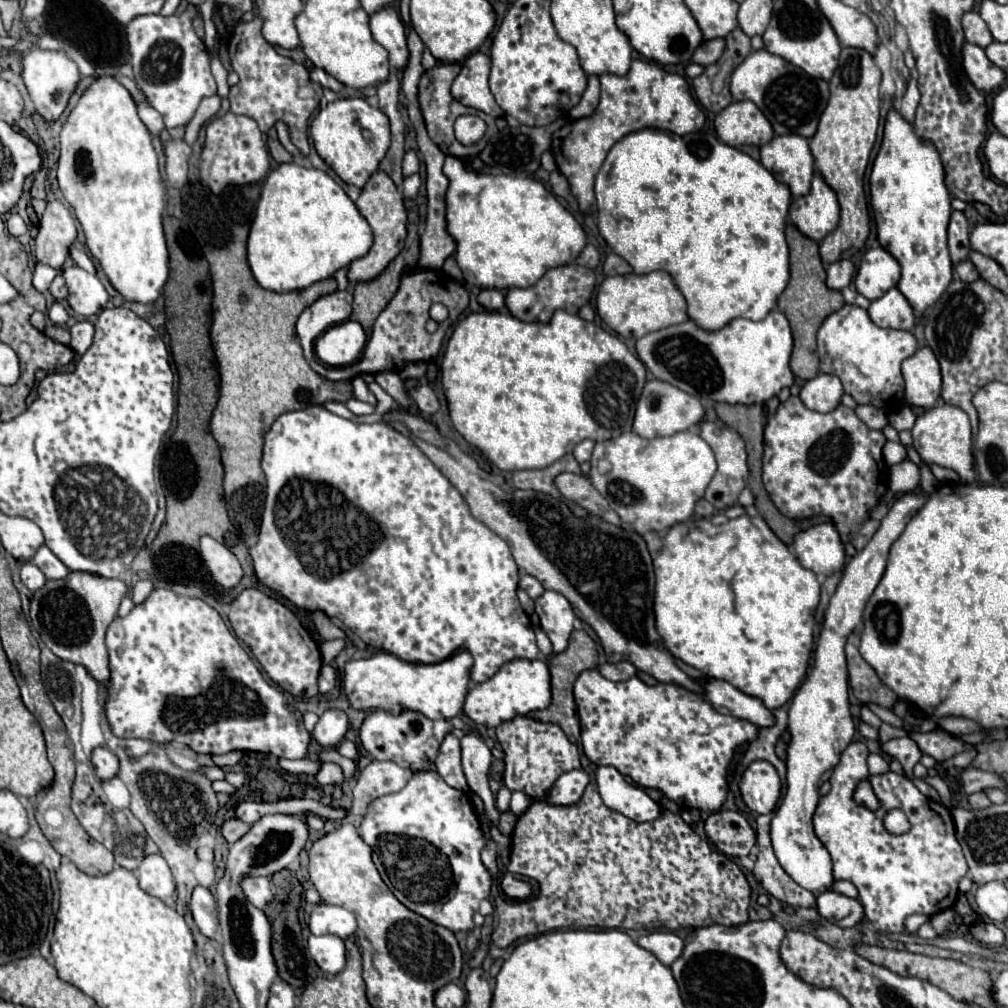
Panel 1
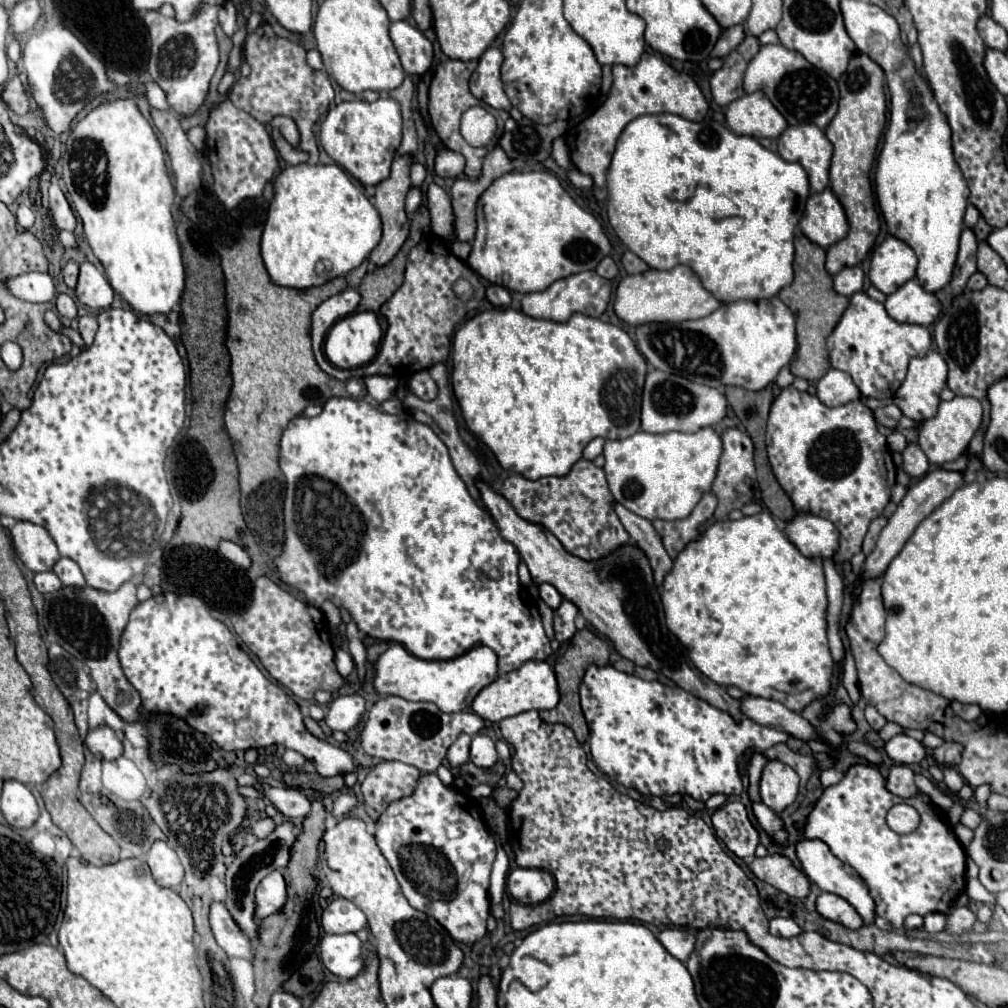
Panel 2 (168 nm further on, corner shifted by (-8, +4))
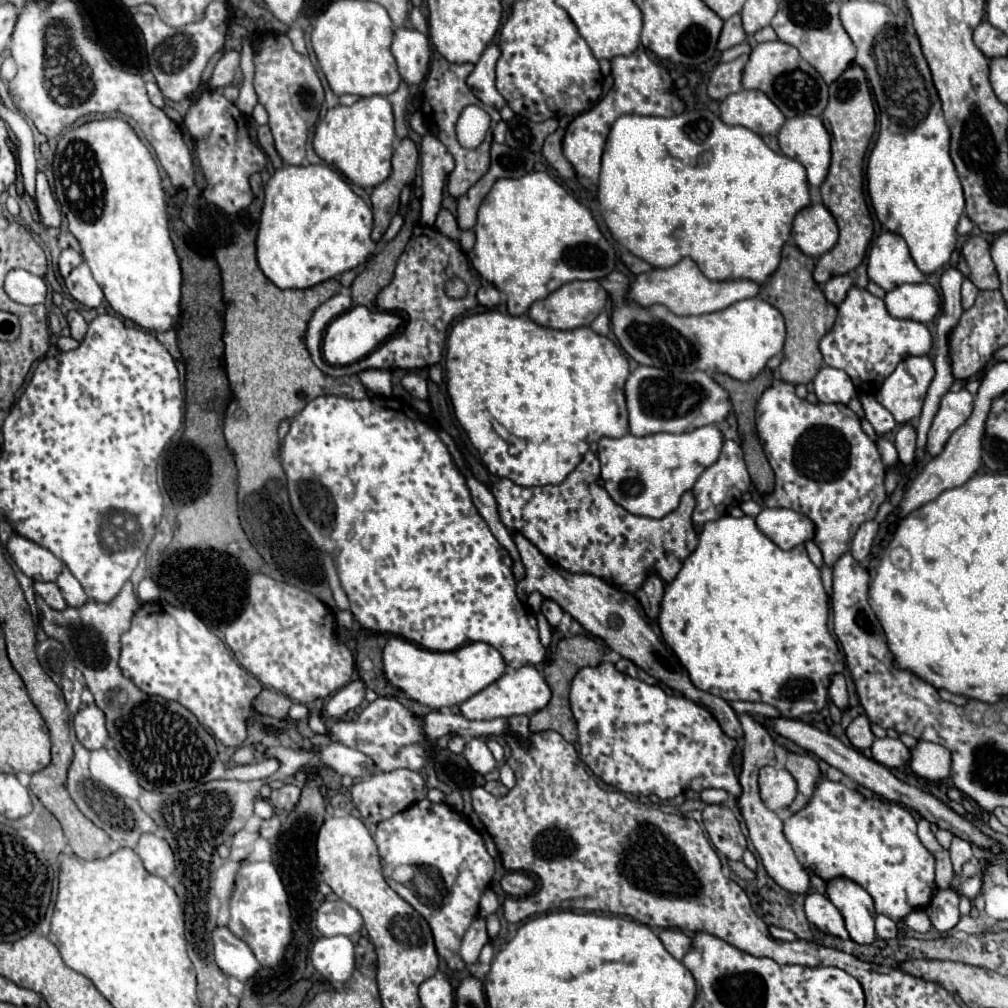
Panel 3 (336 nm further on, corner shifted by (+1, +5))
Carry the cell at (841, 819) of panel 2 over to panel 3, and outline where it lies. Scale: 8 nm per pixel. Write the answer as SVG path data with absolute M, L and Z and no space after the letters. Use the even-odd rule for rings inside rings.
M820 782L808 806L784 820L784 836L804 868L812 870L824 882L830 882L834 878L848 878L860 884L872 896L876 912L892 918L894 922L900 922L904 916L910 914L910 910L926 908L936 888L934 856L918 840L916 820L912 812L900 804L880 802L878 798L868 800L860 792L844 786L842 782Z

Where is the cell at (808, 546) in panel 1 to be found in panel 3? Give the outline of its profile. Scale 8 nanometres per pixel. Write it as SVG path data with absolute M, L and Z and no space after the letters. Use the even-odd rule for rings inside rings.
M764 508L756 516L756 526L782 550L804 544L814 536L812 520L788 508Z

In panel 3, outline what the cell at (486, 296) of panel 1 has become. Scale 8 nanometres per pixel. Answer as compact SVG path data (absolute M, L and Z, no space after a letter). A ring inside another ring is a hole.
M484 284L478 290L478 302L486 308L496 308L500 304L500 292L492 284Z

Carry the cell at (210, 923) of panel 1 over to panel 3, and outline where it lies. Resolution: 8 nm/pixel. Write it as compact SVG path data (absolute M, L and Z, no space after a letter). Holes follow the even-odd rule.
M226 926L216 928L212 940L214 940L214 960L226 976L246 982L260 970L260 962L256 960L248 944L236 938Z

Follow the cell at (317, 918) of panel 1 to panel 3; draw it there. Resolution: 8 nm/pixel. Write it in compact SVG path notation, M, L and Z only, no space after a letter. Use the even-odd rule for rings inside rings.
M326 900L318 908L316 928L322 936L352 936L362 928L362 916L342 900Z

